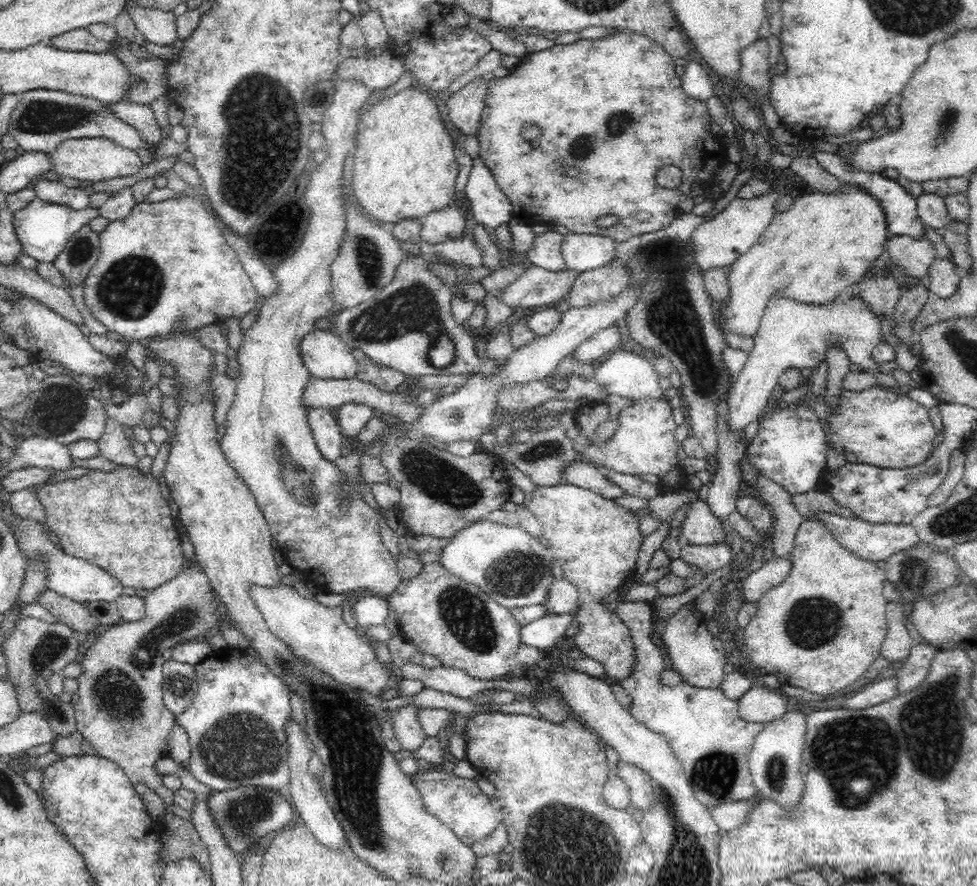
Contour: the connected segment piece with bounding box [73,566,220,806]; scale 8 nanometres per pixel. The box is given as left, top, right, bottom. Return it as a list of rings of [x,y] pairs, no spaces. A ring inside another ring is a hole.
[[[190,566],[186,570],[180,570],[178,576],[164,582],[143,598],[146,616],[140,622],[121,621],[96,639],[79,662],[82,673],[75,678],[78,681],[79,699],[73,707],[76,730],[82,736],[82,742],[90,743],[92,754],[114,762],[126,773],[126,778],[132,784],[148,785],[154,793],[160,795],[167,806],[174,804],[174,791],[162,783],[162,775],[155,771],[155,762],[169,754],[168,738],[177,716],[163,703],[161,686],[165,660],[161,654],[168,648],[192,641],[192,638],[199,640],[200,634],[204,632],[212,633],[212,626],[216,626],[220,616],[210,587],[210,581],[202,566]]]

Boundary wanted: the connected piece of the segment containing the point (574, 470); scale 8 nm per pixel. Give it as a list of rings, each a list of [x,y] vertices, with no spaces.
[[[580,459],[571,460],[563,468],[563,478],[567,484],[580,486],[580,488],[597,493],[606,499],[617,499],[626,494],[618,485],[610,482],[598,467],[593,463],[584,463]]]

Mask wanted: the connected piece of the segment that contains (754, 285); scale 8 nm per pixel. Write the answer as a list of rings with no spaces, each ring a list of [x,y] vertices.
[[[842,184],[838,192],[804,194],[802,198],[794,199],[786,212],[772,217],[768,228],[754,246],[730,265],[727,276],[729,301],[723,307],[715,306],[714,317],[719,331],[723,336],[731,332],[734,336],[743,334],[754,337],[772,293],[781,293],[781,296],[788,296],[802,304],[828,304],[830,300],[834,300],[834,296],[855,288],[863,280],[866,270],[882,254],[884,244],[890,239],[887,228],[885,209],[881,207],[881,201],[861,186]]]

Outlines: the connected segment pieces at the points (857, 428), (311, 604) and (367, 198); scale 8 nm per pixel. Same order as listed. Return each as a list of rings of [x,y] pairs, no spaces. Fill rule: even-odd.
[[[869,387],[868,390],[844,392],[838,396],[838,410],[836,416],[830,416],[830,422],[826,424],[825,430],[830,434],[830,444],[836,450],[848,450],[856,456],[860,464],[869,464],[880,468],[912,468],[922,464],[926,458],[931,456],[932,442],[936,438],[936,427],[929,415],[929,409],[912,400],[908,394],[902,395],[896,390],[882,390],[882,387]]]
[[[285,584],[272,588],[252,586],[249,588],[249,595],[256,601],[257,609],[270,632],[284,644],[289,644],[294,656],[308,660],[314,668],[342,684],[360,688],[379,697],[380,692],[384,692],[388,678],[392,674],[374,656],[370,644],[360,634],[356,634],[356,630],[350,630],[344,624],[340,606],[324,607],[318,601],[298,594],[293,586]]]
[[[429,90],[400,91],[400,94],[376,100],[370,108],[360,114],[360,124],[357,126],[357,147],[354,152],[352,180],[354,196],[361,208],[366,210],[372,221],[384,224],[398,224],[406,218],[424,218],[430,212],[442,210],[452,204],[454,186],[458,176],[458,163],[454,158],[454,144],[448,130],[444,130],[440,114],[436,110],[434,100],[428,94]]]

